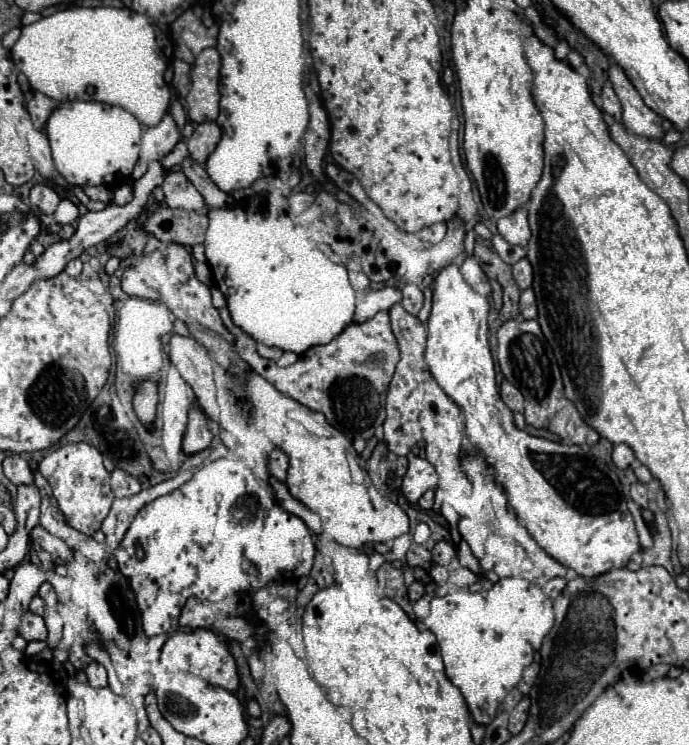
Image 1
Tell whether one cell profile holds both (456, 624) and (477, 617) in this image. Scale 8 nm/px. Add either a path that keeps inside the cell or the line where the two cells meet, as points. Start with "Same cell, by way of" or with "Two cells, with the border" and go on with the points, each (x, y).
Same cell, by way of (464, 618)

